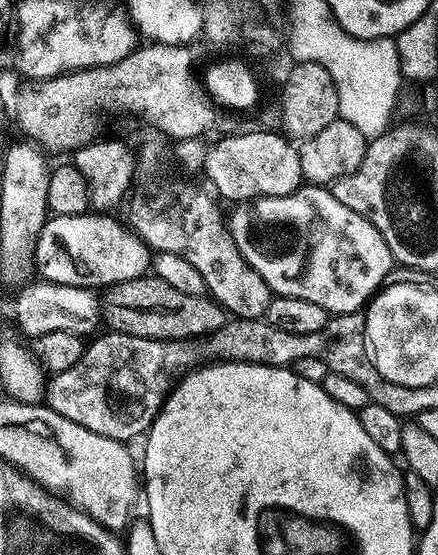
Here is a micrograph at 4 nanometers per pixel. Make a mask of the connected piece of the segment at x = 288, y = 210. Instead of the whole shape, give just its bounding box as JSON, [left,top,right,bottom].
[230,185,394,316]

